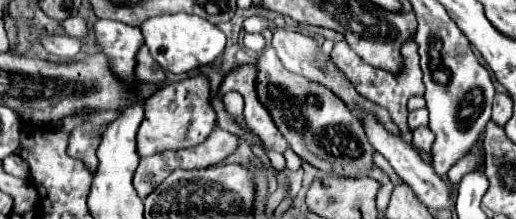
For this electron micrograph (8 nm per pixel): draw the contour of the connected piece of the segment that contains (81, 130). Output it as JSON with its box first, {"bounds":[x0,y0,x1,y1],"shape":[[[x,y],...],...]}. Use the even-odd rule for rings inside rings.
{"bounds":[69,111,119,171],"shape":[[[107,111],[107,113],[87,113],[87,123],[89,125],[83,125],[83,127],[77,127],[71,135],[71,141],[69,141],[69,155],[75,155],[79,159],[83,159],[83,163],[95,171],[97,169],[97,157],[95,157],[95,149],[99,145],[99,135],[101,135],[101,129],[111,123],[113,119],[119,117],[117,111]]]}

